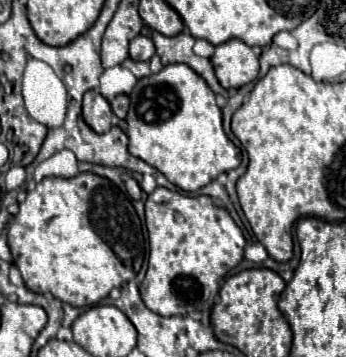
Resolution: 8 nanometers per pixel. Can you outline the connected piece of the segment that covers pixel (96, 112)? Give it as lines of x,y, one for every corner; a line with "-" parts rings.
88,91
84,95
84,105
82,105
82,115
84,121
96,131
96,133
106,133
112,127
112,109
110,103
96,91

